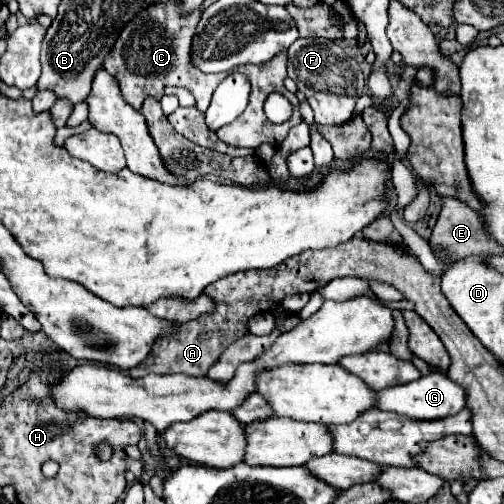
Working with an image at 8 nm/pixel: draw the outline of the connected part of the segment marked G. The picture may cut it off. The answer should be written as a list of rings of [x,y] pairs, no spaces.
[[[428,374],[422,376],[420,380],[402,384],[402,386],[392,386],[376,392],[376,404],[380,410],[392,410],[402,416],[410,416],[416,420],[436,420],[436,418],[446,418],[452,414],[458,414],[466,406],[466,386],[452,382],[446,374]]]

